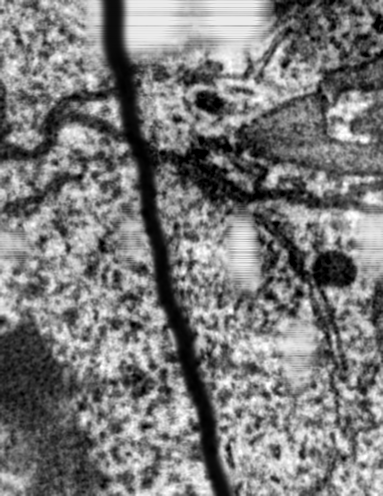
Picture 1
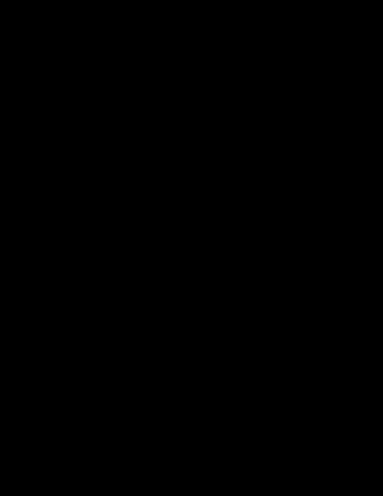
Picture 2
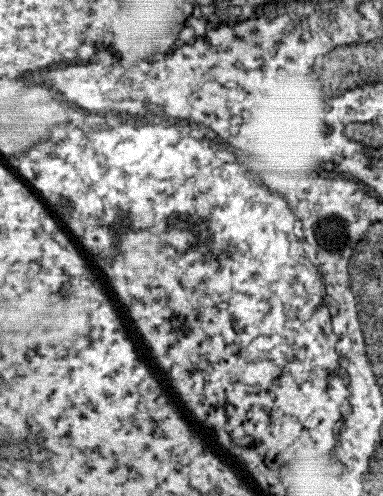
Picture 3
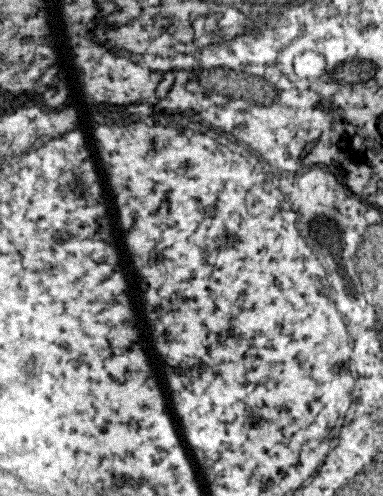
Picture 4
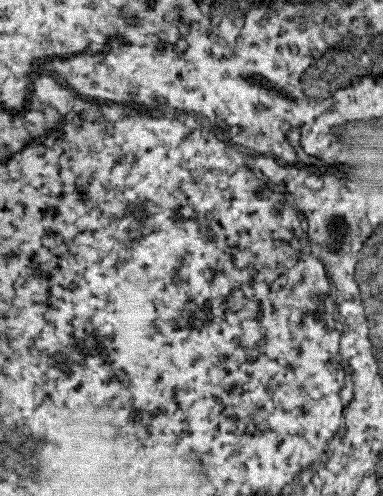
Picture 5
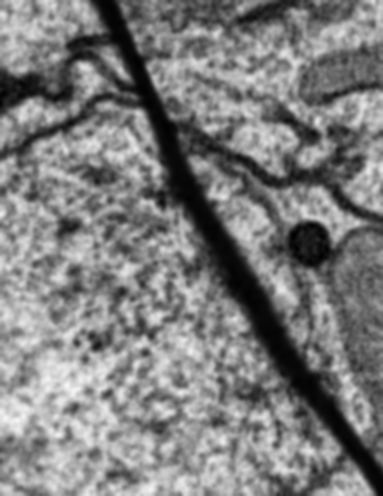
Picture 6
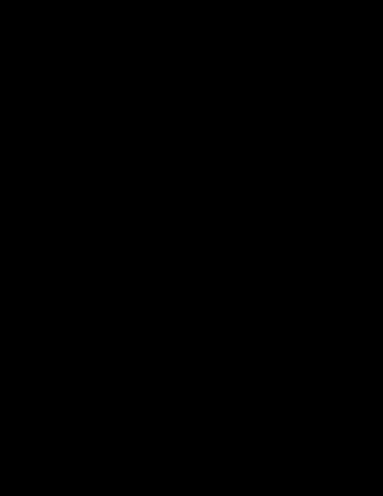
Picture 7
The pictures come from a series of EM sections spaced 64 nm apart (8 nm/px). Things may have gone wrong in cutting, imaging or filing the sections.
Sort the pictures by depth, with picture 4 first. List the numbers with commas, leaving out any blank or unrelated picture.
4, 6, 3, 5, 1

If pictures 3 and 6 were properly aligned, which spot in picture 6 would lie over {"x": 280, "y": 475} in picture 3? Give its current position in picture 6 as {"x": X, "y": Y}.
{"x": 319, "y": 449}

